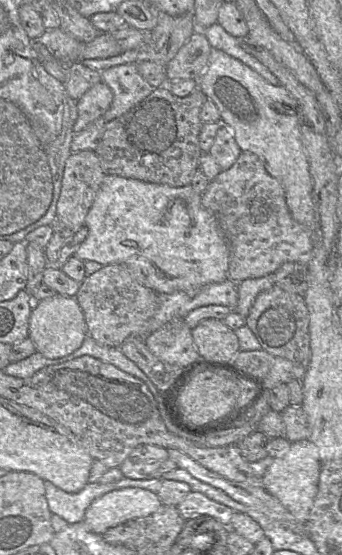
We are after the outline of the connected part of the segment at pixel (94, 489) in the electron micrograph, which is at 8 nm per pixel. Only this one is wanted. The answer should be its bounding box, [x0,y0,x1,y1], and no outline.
[45,477,162,525]

